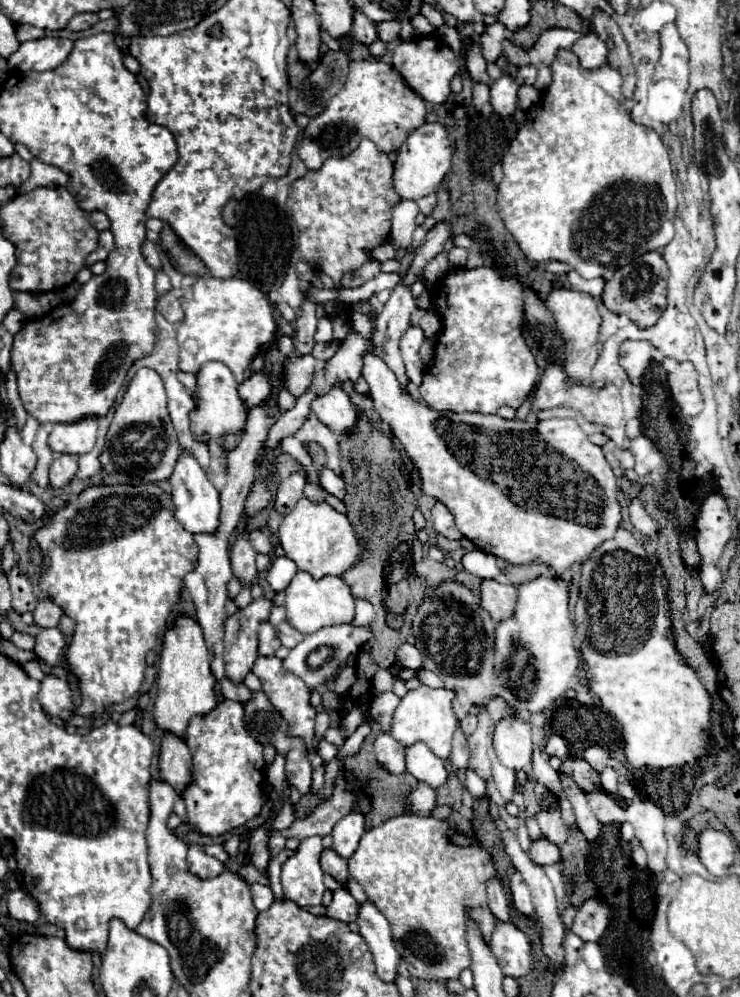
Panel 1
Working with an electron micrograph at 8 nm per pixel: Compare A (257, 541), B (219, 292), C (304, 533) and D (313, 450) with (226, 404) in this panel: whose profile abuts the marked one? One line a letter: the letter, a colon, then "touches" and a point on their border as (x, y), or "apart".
A: apart
B: touches (223, 364)
C: apart
D: apart

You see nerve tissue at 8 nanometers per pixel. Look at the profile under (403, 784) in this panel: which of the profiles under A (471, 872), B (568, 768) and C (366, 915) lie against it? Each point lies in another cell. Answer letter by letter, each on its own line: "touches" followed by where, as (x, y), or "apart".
A: touches (387, 820)
B: apart
C: apart

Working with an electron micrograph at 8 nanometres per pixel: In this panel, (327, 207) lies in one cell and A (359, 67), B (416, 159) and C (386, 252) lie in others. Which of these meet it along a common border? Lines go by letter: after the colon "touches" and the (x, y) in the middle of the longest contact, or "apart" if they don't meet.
A: touches (351, 153)
B: touches (393, 184)
C: touches (375, 248)

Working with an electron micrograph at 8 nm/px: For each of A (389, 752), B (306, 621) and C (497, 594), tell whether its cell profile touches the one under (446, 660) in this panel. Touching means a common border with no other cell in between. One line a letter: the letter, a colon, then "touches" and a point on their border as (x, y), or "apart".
A: apart
B: apart
C: touches (485, 609)

